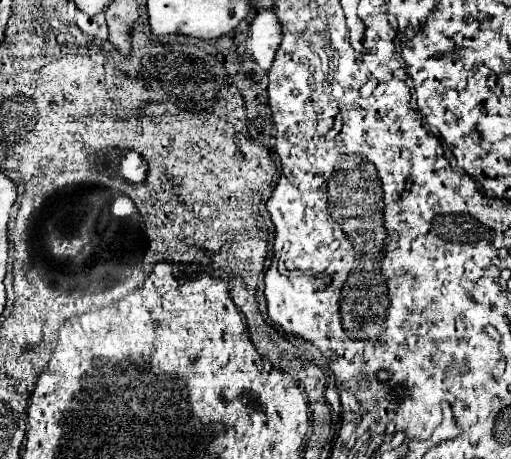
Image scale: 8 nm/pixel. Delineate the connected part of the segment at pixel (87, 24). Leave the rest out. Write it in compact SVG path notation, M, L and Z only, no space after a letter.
M78 11L76 13L76 21L78 21L78 27L84 31L84 33L88 33L88 35L92 35L92 37L96 37L96 39L106 39L108 37L108 27L106 27L106 19L104 19L104 13L100 13L100 15L84 15L82 11Z

